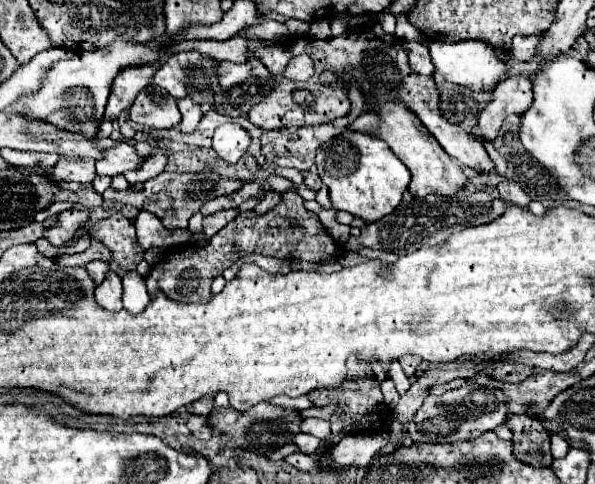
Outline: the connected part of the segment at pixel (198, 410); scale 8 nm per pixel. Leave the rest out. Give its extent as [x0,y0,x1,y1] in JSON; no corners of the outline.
[187,398,213,418]

